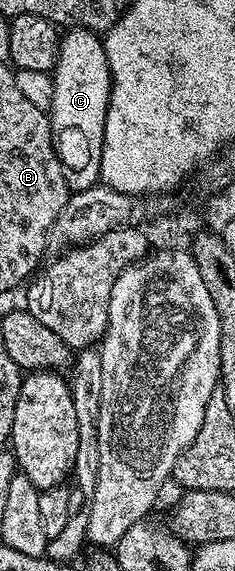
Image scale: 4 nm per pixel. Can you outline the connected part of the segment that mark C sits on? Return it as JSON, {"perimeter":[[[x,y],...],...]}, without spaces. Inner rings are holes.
{"perimeter":[[[86,27],[68,30],[59,41],[59,55],[53,70],[53,101],[51,102],[51,138],[55,140],[55,152],[65,173],[65,181],[72,192],[84,191],[96,186],[101,179],[101,157],[105,137],[105,117],[111,96],[111,70],[103,40],[96,32]]]}

